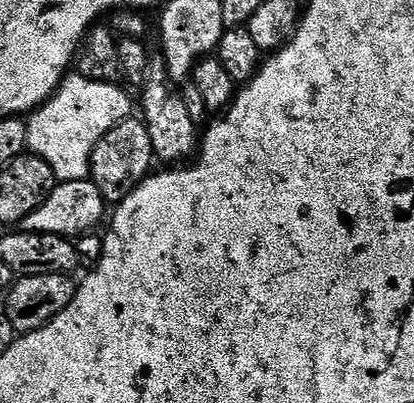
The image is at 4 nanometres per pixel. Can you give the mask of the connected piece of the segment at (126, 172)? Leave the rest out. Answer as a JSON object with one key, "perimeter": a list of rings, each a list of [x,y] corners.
{"perimeter":[[[139,116],[126,118],[109,128],[109,132],[101,136],[97,148],[93,148],[90,181],[101,192],[104,203],[121,203],[152,173],[151,161],[154,158],[157,158],[157,152],[153,148],[146,122]]]}

